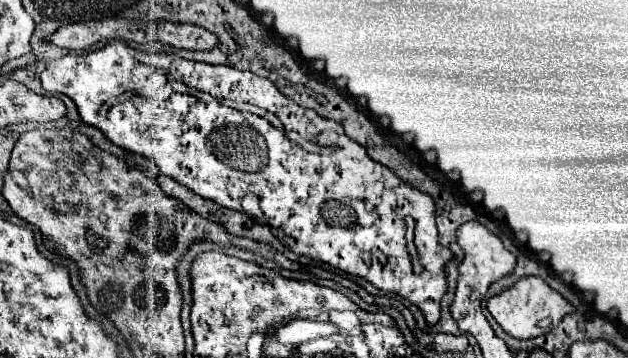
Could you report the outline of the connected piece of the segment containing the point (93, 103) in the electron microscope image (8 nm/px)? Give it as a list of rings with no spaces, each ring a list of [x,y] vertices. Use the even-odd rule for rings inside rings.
[[[113,41],[99,51],[93,53],[69,53],[63,59],[49,63],[45,73],[41,73],[41,83],[47,93],[65,93],[77,105],[79,117],[91,125],[101,129],[105,137],[121,149],[127,149],[137,155],[145,155],[155,161],[163,175],[175,179],[187,189],[195,191],[203,199],[213,199],[219,205],[233,210],[241,207],[245,195],[257,195],[259,207],[273,227],[271,231],[285,243],[291,251],[303,257],[311,257],[323,263],[329,263],[349,275],[357,275],[369,283],[373,283],[381,291],[397,293],[399,297],[411,301],[423,313],[429,327],[439,321],[439,303],[447,291],[447,279],[443,273],[443,265],[453,257],[451,251],[437,241],[435,227],[435,205],[433,199],[421,193],[411,183],[399,179],[399,175],[373,161],[365,147],[357,141],[349,139],[337,121],[321,119],[311,109],[299,107],[289,97],[281,95],[277,87],[263,77],[253,75],[251,71],[237,71],[225,65],[209,65],[195,63],[187,59],[173,59],[167,69],[153,67],[142,62],[142,56],[148,53],[135,50],[121,41]],[[251,103],[265,111],[277,115],[283,123],[285,131],[297,131],[301,137],[309,137],[309,141],[317,143],[317,135],[321,129],[331,129],[339,135],[339,141],[333,147],[319,147],[317,151],[307,151],[295,141],[289,141],[281,131],[277,131],[265,117],[251,113]],[[339,183],[353,183],[353,193],[349,197],[341,197]],[[411,215],[415,219],[415,235],[413,243],[421,257],[423,271],[413,273],[411,259],[405,247],[405,217]]]

